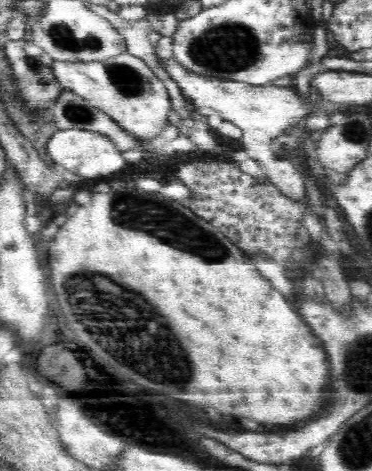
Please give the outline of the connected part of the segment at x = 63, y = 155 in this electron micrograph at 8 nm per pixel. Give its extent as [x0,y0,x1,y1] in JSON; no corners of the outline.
[47,130,127,178]

